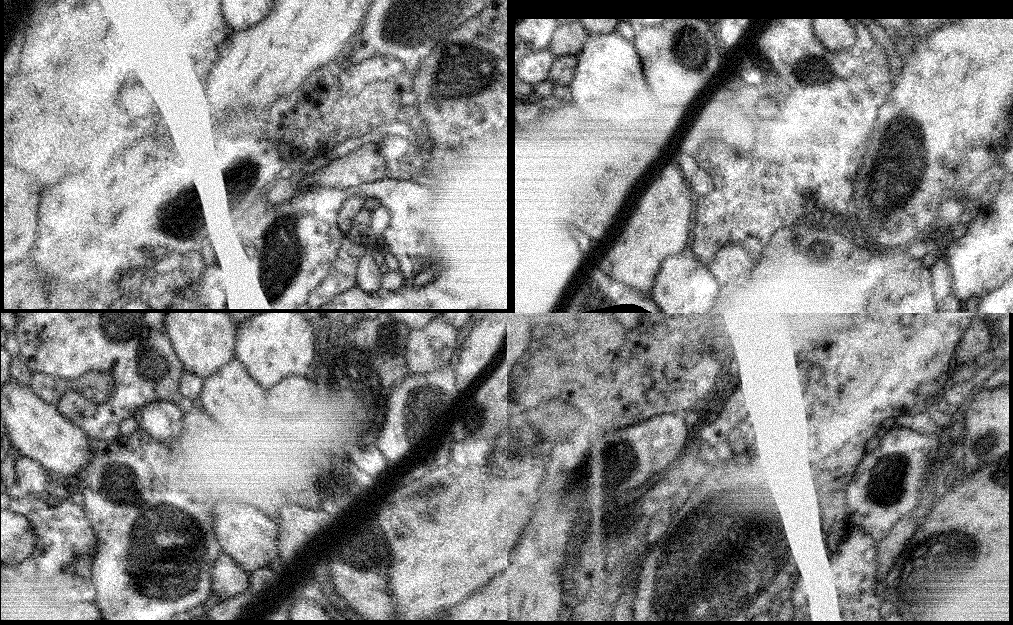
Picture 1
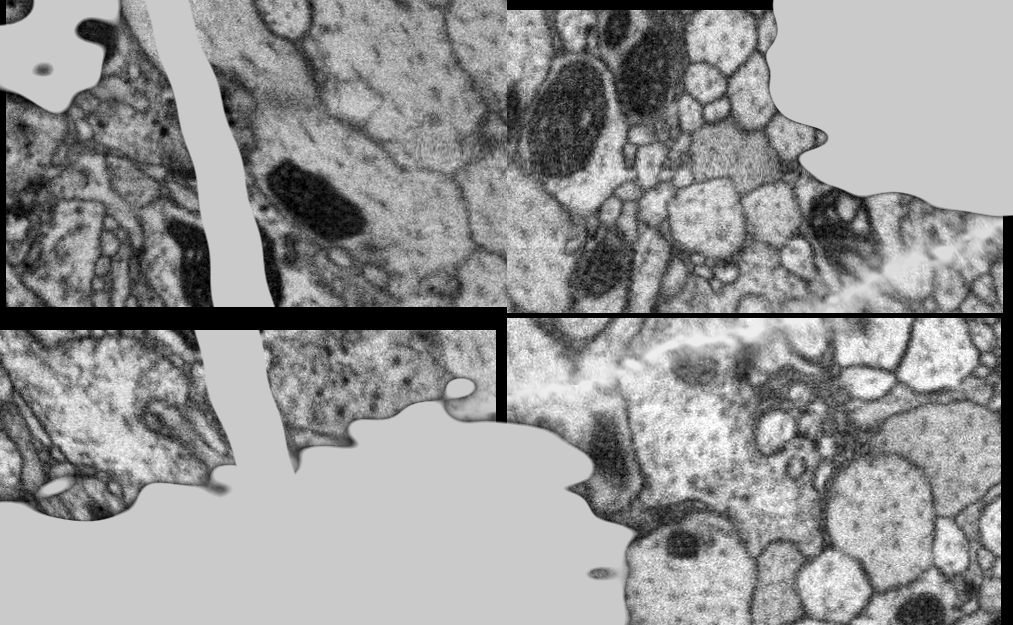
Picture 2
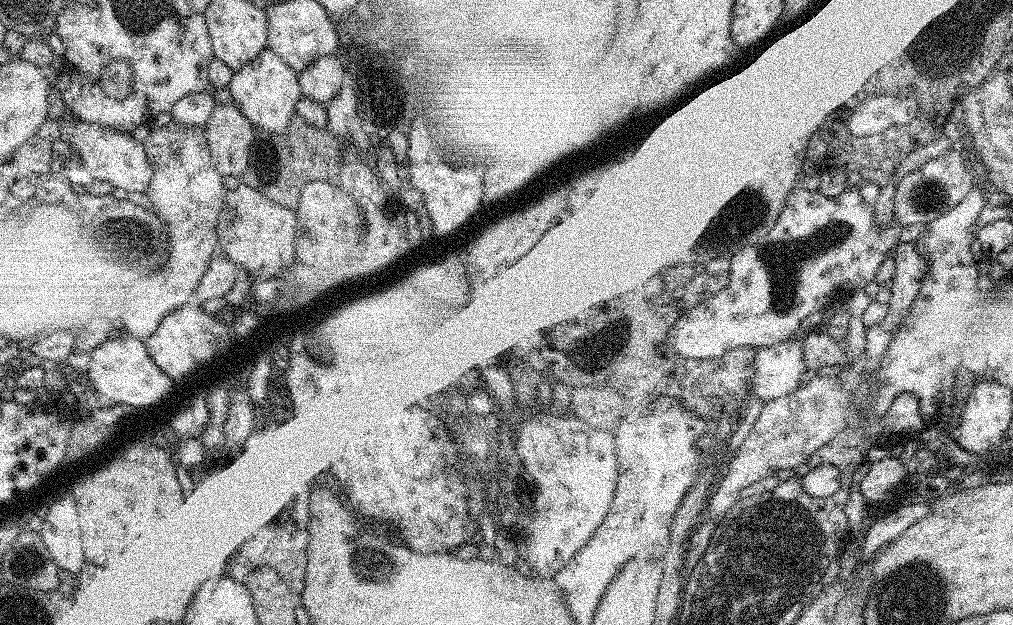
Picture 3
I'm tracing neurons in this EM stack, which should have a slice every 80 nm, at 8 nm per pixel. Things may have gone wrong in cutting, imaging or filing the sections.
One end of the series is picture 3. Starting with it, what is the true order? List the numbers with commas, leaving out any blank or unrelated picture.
3, 2, 1

